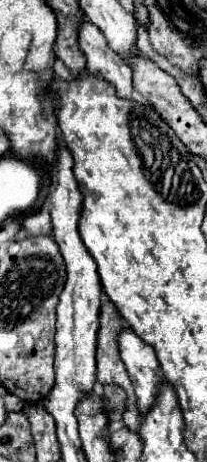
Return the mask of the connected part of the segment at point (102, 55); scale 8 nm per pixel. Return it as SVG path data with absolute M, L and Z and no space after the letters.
M83 20L79 28L79 46L87 56L89 74L99 74L105 82L111 82L119 98L131 98L131 68L117 54L113 54L113 50L109 50L101 30L87 20Z

